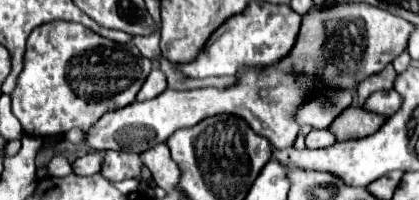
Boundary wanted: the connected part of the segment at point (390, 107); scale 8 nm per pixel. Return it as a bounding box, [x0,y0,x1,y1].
[365,89,403,115]

